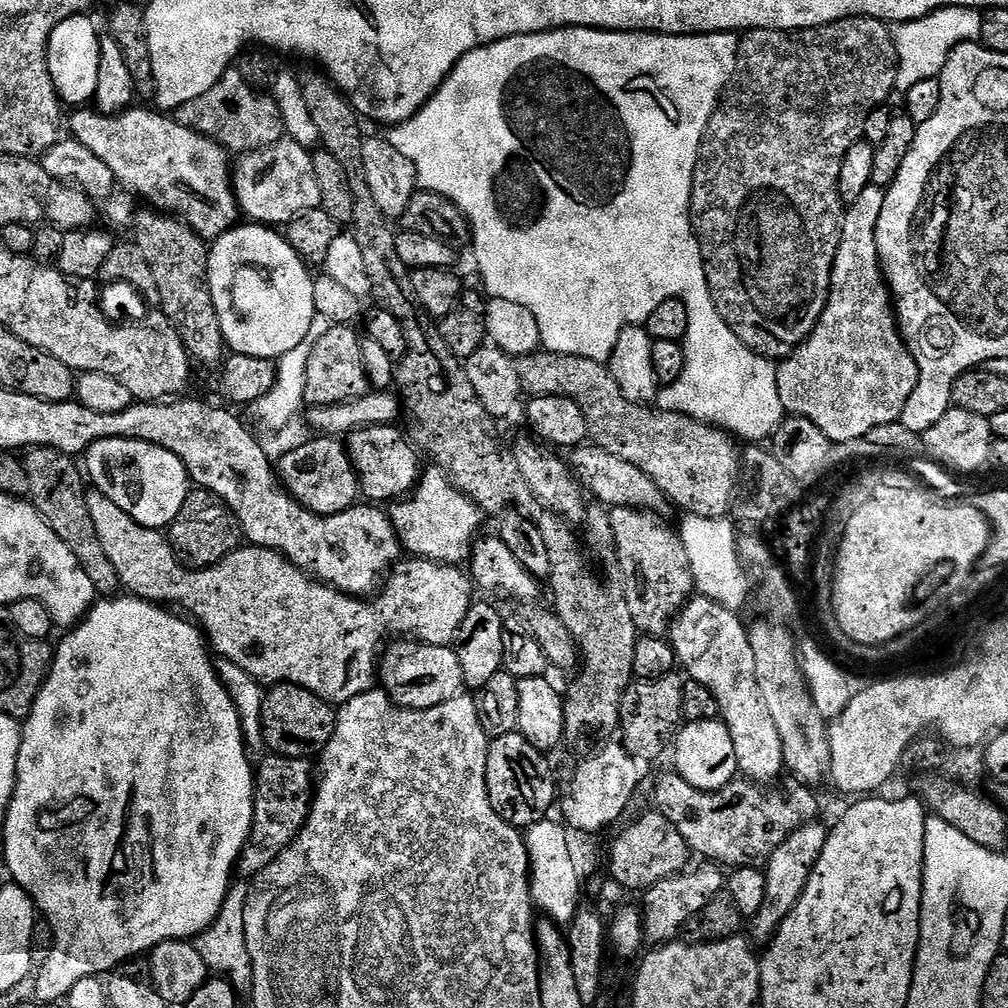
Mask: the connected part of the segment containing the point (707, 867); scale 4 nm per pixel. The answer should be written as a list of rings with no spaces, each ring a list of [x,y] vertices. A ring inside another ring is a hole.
[[[700,862],[697,868],[695,866],[689,867],[687,870],[679,872],[677,876],[671,876],[654,886],[650,886],[643,893],[644,904],[642,903],[645,941],[652,946],[663,946],[673,943],[683,933],[684,928],[690,922],[690,918],[694,918],[694,914],[698,914],[698,910],[702,910],[702,906],[706,906],[714,897],[721,895],[725,888],[725,869],[715,862]]]

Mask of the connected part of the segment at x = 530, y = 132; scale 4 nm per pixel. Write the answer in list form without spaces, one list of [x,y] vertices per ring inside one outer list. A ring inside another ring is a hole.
[[[553,28],[550,32],[535,32],[529,36],[511,36],[505,40],[499,40],[493,44],[486,45],[485,48],[479,48],[470,54],[466,54],[452,67],[452,73],[444,79],[439,90],[409,120],[401,124],[393,124],[387,129],[386,139],[390,142],[390,146],[394,146],[394,150],[398,150],[398,154],[406,154],[406,158],[410,158],[410,162],[414,162],[416,179],[423,191],[445,196],[447,200],[454,202],[454,206],[458,206],[458,210],[464,212],[464,216],[468,220],[468,227],[472,229],[470,249],[472,248],[473,254],[476,255],[476,264],[480,267],[481,278],[484,279],[485,289],[483,288],[483,291],[491,298],[506,299],[507,301],[518,302],[521,306],[526,306],[526,309],[530,310],[531,314],[534,314],[535,321],[538,322],[538,328],[541,332],[540,343],[543,351],[557,352],[558,354],[574,354],[578,358],[590,358],[591,360],[601,362],[611,361],[614,346],[618,346],[620,331],[630,324],[647,325],[650,314],[654,314],[654,309],[662,306],[664,300],[692,302],[692,299],[700,292],[701,298],[697,300],[696,306],[692,304],[688,307],[690,326],[682,341],[684,353],[686,354],[686,370],[682,374],[682,378],[678,378],[678,382],[667,385],[663,389],[662,406],[667,412],[677,412],[683,416],[692,416],[695,420],[701,420],[703,424],[713,424],[716,428],[723,428],[725,432],[731,434],[733,437],[739,438],[741,441],[744,439],[746,440],[745,442],[764,442],[771,437],[776,427],[786,418],[786,413],[782,406],[782,398],[778,398],[778,382],[776,381],[777,365],[769,360],[767,356],[759,356],[757,352],[747,348],[738,338],[738,334],[734,334],[734,330],[730,330],[728,323],[718,314],[718,310],[714,306],[712,295],[708,289],[708,279],[706,278],[706,270],[704,269],[704,259],[700,253],[700,243],[696,241],[696,233],[692,230],[692,219],[690,218],[692,179],[694,178],[694,170],[698,162],[700,144],[704,140],[708,123],[716,109],[716,103],[719,102],[720,95],[724,93],[724,88],[728,85],[728,79],[734,74],[736,55],[739,49],[740,36],[734,32],[710,32],[702,36],[661,36],[658,32],[606,32],[603,28]]]

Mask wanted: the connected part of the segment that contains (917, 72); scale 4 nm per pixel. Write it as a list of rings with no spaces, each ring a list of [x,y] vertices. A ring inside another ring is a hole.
[[[939,8],[920,20],[901,20],[892,28],[892,41],[896,47],[896,87],[901,93],[910,86],[939,77],[946,66],[946,58],[959,44],[970,44],[980,39],[982,15],[974,8]]]

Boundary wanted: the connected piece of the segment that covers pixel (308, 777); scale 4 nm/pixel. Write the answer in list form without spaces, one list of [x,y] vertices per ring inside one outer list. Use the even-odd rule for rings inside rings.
[[[268,754],[254,772],[256,793],[254,794],[254,818],[248,841],[240,858],[236,861],[236,872],[239,875],[255,878],[274,862],[298,838],[312,812],[314,795],[314,764],[308,758],[290,758]]]

